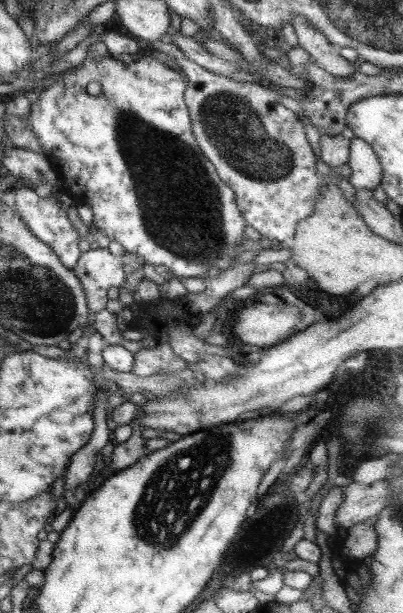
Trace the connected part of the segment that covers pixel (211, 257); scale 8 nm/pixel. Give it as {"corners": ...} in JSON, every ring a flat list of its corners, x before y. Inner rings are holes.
{"corners":[[85,54,79,65,62,72,62,78,52,82,48,88,44,88,38,93,38,98,30,103,27,116,27,128,36,136,38,146,45,157,49,160,51,169,56,173,57,180,60,180,60,187,54,192,64,192,68,198,73,200,73,204,88,204,92,210,91,228,108,240,115,240,122,245,126,253,137,254,143,264,154,264,170,270,176,278,190,278,191,276,202,278,204,285,205,277,216,275,226,267,236,256,233,250,235,242,242,236,242,229,246,226,242,215,240,215,234,202,232,190,228,188,219,178,211,162,208,162,196,144,191,131,189,112,184,102,184,92,187,80,177,69,167,68,166,65,148,58,148,56,138,57,130,63,122,63,116,57,108,56,93,57],[89,82,100,84,100,93,91,96,86,93,86,85]]}

